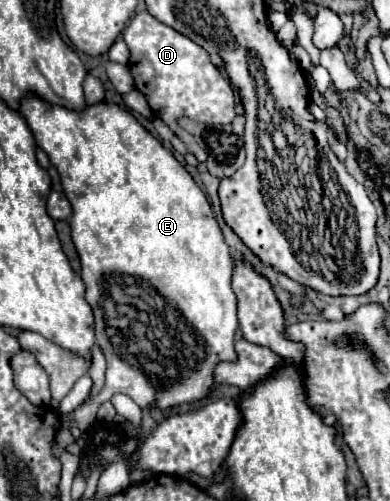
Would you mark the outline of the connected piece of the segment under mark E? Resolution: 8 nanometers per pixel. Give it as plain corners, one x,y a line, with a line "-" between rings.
27,97
21,103
21,115
25,117
27,125
31,127
37,145
49,155
49,161
57,167
59,175
61,175
61,183
63,183
63,191
69,197
69,203
73,207
73,217
71,217
71,237
73,243
77,247
79,259
81,259
81,279
87,285
87,303
93,309
95,315
95,335
97,335
97,345
101,347
103,355
107,357
107,373
105,373
105,387
103,391
93,399
93,401
85,401
83,405
79,405
75,411
71,413
61,413
59,421
63,429
71,429
77,427
81,431
87,431
91,427
91,423
95,421
97,409
103,401
111,399
115,393
125,393
129,395
141,409
159,409
159,411
171,411
179,405
189,405
195,401
205,399
213,389
215,389
215,381
213,381
213,369
219,361
237,361
237,351
233,347
235,343
235,331
239,327
237,323
237,297
231,289
231,275
233,275
233,259
229,253
229,245
225,243
221,229
215,221
215,215
211,211
211,205
205,197
205,193
195,185
193,177
185,171
185,167
173,157
173,153
169,149
165,149
151,133
147,133
141,123
129,113
123,111
117,105
111,103
97,103
87,107
85,111
77,113
77,111
69,111
65,107
59,105
49,105
43,99
35,99
35,97

